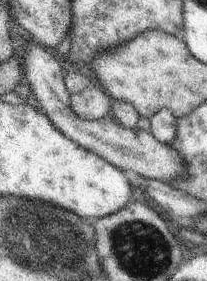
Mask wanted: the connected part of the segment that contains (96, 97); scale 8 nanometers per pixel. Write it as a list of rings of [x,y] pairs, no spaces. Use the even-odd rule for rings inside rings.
[[[91,85],[82,93],[71,94],[69,108],[84,121],[98,121],[111,114],[112,99],[102,88]]]

